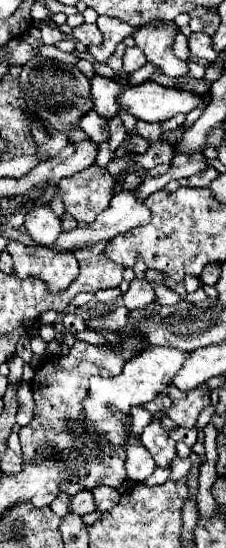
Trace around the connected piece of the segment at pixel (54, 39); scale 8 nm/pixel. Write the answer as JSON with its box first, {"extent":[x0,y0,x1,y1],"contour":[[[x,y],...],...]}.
{"extent":[39,22,63,46],"contour":[[[49,22],[49,24],[39,24],[39,30],[41,30],[41,34],[43,34],[43,44],[55,46],[57,42],[63,40],[63,34],[53,26],[53,22]]]}

